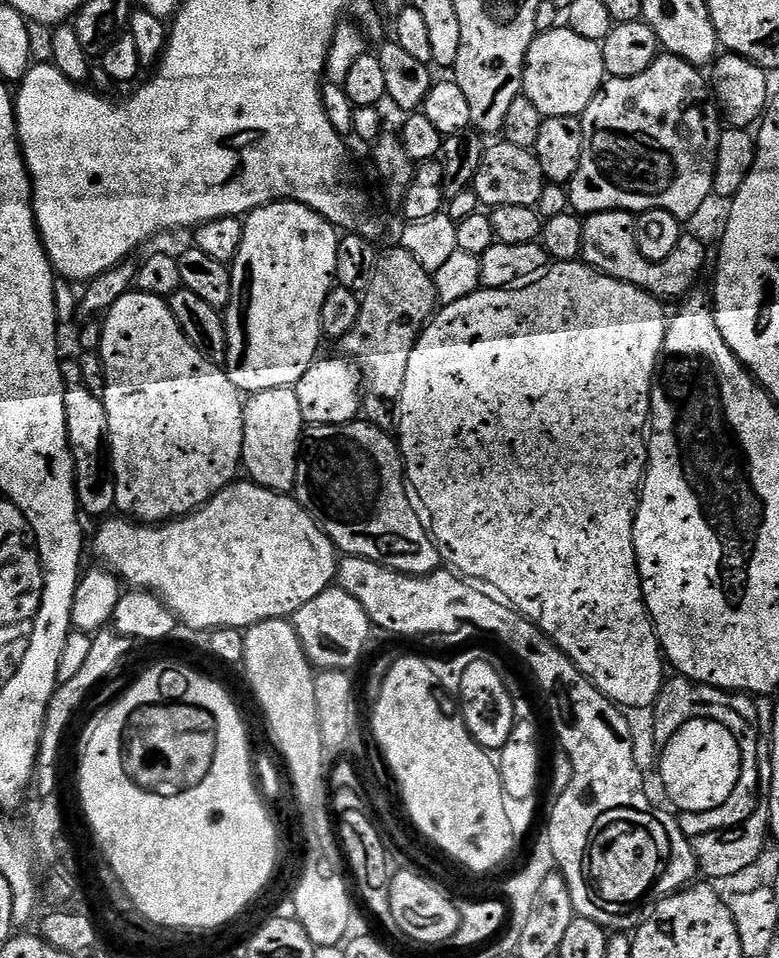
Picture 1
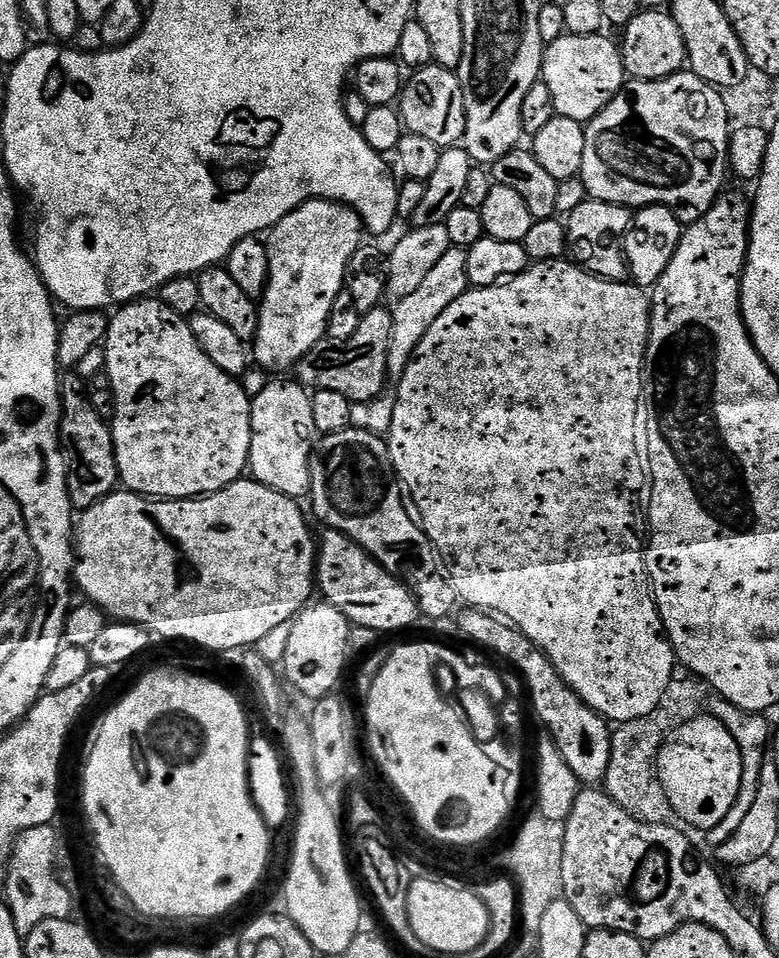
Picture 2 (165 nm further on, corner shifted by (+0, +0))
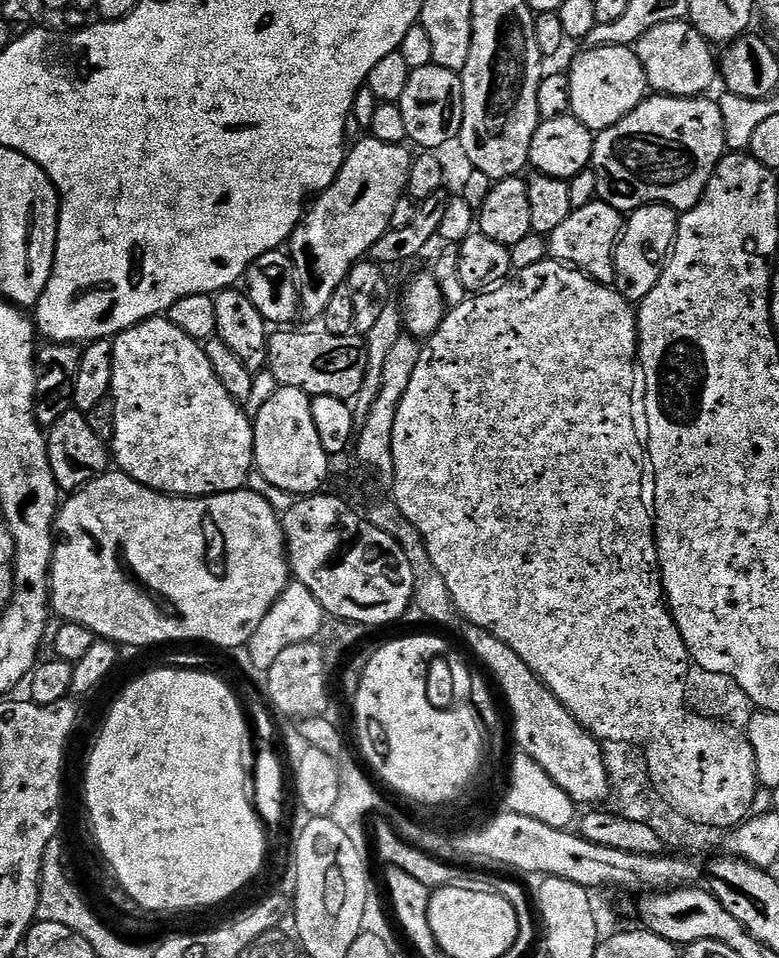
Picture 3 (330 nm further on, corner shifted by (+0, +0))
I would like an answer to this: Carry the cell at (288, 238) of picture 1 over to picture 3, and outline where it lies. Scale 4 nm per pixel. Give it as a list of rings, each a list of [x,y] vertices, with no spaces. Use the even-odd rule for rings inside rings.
[[[365,135],[365,140],[347,149],[335,182],[311,201],[300,225],[292,231],[290,241],[290,255],[300,283],[300,306],[305,317],[323,317],[330,294],[347,281],[348,271],[365,259],[374,242],[392,227],[394,206],[398,206],[398,198],[405,196],[408,190],[413,159],[411,147]]]

